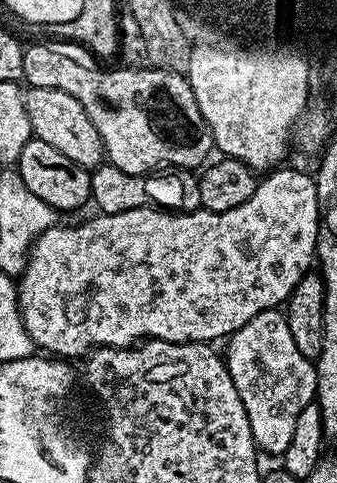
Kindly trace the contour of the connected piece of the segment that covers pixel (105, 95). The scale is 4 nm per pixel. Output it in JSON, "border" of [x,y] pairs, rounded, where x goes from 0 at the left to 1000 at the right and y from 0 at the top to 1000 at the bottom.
{"border":[[[145,83],[77,93],[71,176],[175,182],[175,190],[223,199],[306,290],[320,342],[430,364],[469,348],[585,348],[623,325],[620,317],[635,317],[620,259],[602,248],[602,232],[591,232],[591,215],[579,215],[579,190],[567,190],[552,155],[451,141],[285,145],[226,128],[190,101],[202,104]]]}

